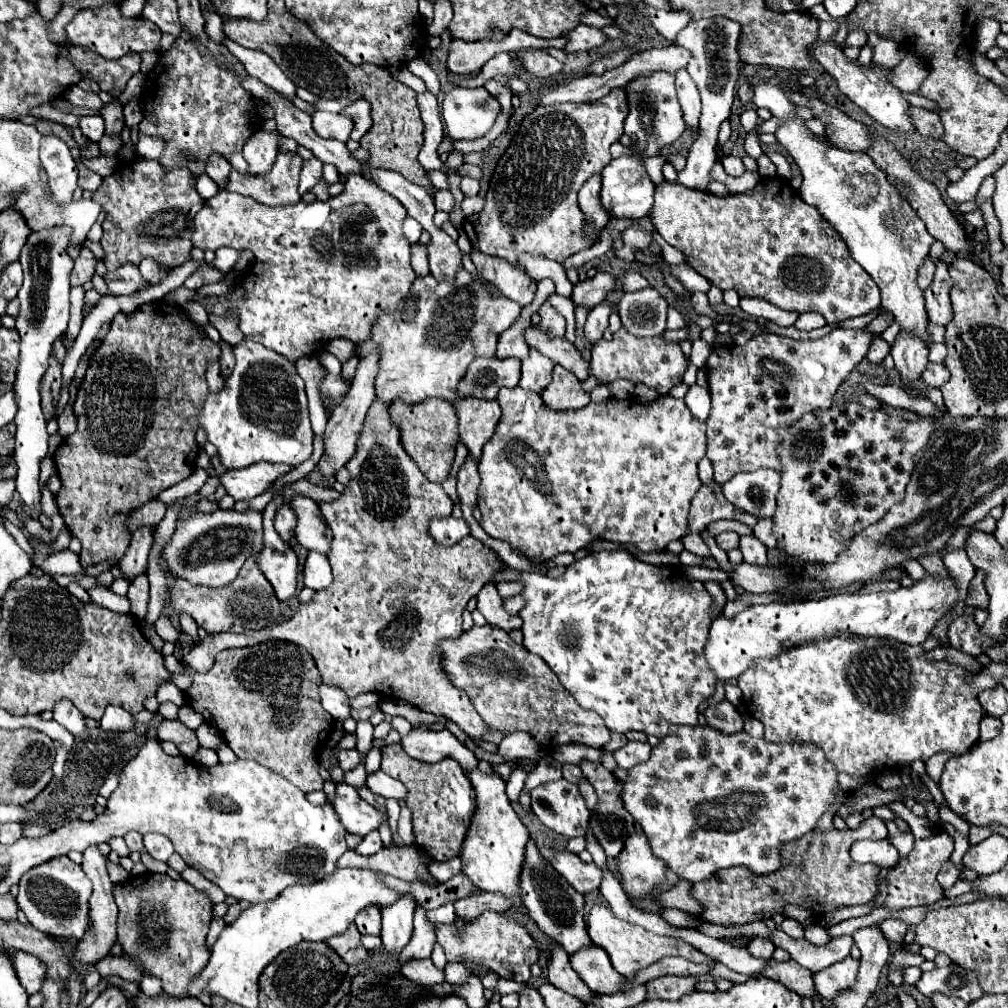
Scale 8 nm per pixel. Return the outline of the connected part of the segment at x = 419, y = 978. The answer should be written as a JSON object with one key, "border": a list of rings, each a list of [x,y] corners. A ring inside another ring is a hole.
{"border":[[[407,959],[399,963],[399,973],[407,975],[407,979],[415,979],[417,983],[443,983],[445,975],[439,971],[431,959]]]}

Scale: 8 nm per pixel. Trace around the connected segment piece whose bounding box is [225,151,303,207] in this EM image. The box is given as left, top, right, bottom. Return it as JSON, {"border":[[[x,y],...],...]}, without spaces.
{"border":[[[279,153],[271,171],[265,175],[251,175],[251,179],[243,179],[239,171],[231,169],[229,179],[225,183],[225,191],[251,195],[255,201],[271,207],[299,203],[301,195],[297,193],[297,183],[301,167],[303,159],[299,157],[299,153]]]}

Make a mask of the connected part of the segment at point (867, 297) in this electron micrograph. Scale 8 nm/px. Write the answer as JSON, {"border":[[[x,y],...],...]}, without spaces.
{"border":[[[783,177],[761,179],[755,189],[729,197],[695,191],[679,181],[663,181],[655,189],[651,223],[669,245],[685,253],[689,267],[723,291],[735,289],[739,297],[761,297],[781,309],[797,313],[815,311],[821,313],[829,325],[867,315],[881,307],[877,283],[851,257],[847,243],[839,237],[835,227],[831,227],[819,209],[807,205]]]}

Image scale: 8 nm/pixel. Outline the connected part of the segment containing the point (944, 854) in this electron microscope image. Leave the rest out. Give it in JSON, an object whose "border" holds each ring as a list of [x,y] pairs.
{"border":[[[943,829],[935,831],[931,837],[917,839],[913,851],[907,857],[903,857],[893,869],[889,869],[887,897],[883,901],[883,907],[889,911],[901,911],[910,907],[933,905],[939,899],[943,899],[945,895],[943,887],[937,881],[937,874],[942,865],[950,859],[951,851],[953,851],[953,837],[949,837]]]}

